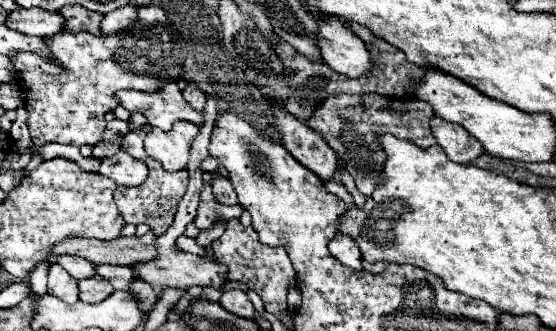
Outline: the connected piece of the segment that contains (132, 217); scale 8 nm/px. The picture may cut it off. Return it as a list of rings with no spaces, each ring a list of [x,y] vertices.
[[[146,153],[146,157],[142,161],[150,169],[144,185],[138,185],[138,187],[118,187],[114,191],[114,201],[116,201],[116,205],[120,209],[120,215],[124,217],[126,223],[132,223],[132,225],[146,223],[154,235],[162,235],[172,225],[176,209],[178,209],[178,203],[180,203],[180,199],[182,199],[182,195],[184,195],[184,191],[188,187],[188,171],[168,173],[168,171],[162,169],[162,165],[158,161],[148,157],[148,153]]]

